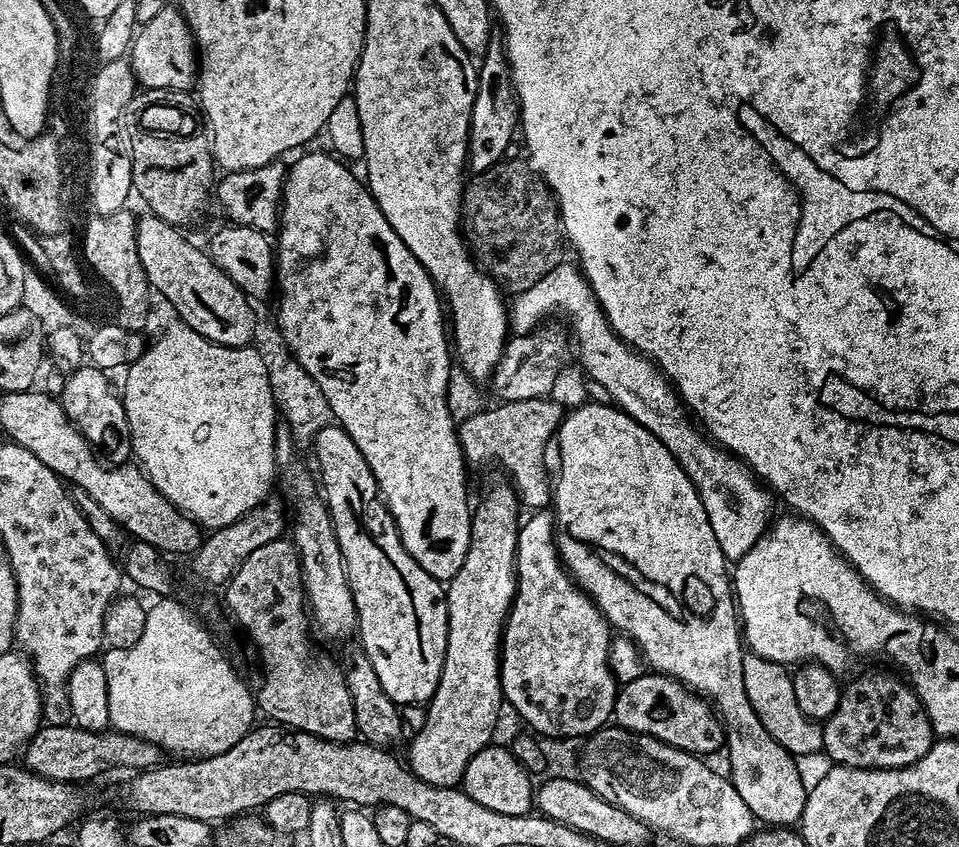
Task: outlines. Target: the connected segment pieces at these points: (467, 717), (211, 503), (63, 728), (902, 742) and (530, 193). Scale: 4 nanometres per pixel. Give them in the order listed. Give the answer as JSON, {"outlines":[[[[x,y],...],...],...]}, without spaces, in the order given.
{"outlines":[[[[507,479],[504,480],[494,481],[485,490],[484,497],[477,504],[475,501],[472,508],[472,533],[470,534],[470,546],[466,550],[466,558],[462,562],[458,574],[454,574],[446,584],[446,595],[448,597],[448,641],[446,642],[446,654],[444,655],[442,674],[436,687],[436,693],[432,695],[431,700],[426,705],[424,724],[421,728],[415,729],[414,735],[416,737],[413,738],[412,745],[408,748],[408,760],[406,759],[406,764],[410,771],[419,780],[425,780],[426,783],[433,784],[439,788],[454,788],[463,781],[464,771],[470,762],[470,758],[474,758],[474,754],[478,754],[478,750],[489,747],[492,731],[496,724],[496,717],[501,715],[502,712],[502,708],[500,708],[500,704],[502,705],[502,693],[500,691],[500,645],[504,635],[504,623],[508,621],[508,612],[512,608],[512,599],[516,597],[516,543],[518,542],[518,533],[520,533],[520,525],[522,523],[522,515],[520,516],[522,501],[515,487]]],[[[175,322],[156,341],[149,343],[144,349],[142,358],[138,358],[133,364],[127,365],[124,376],[124,388],[122,387],[122,399],[126,418],[130,422],[130,438],[132,439],[132,456],[141,472],[147,476],[149,482],[156,487],[159,492],[196,521],[204,530],[215,530],[230,526],[238,518],[242,518],[254,506],[258,506],[264,500],[269,499],[272,488],[272,480],[277,479],[278,469],[276,467],[276,455],[274,454],[274,434],[278,423],[278,409],[276,399],[270,390],[270,378],[266,374],[266,366],[258,354],[255,346],[246,348],[231,348],[210,342],[202,334],[198,334],[194,329],[183,322]]],[[[71,722],[62,724],[45,723],[29,741],[23,749],[23,767],[27,771],[34,772],[38,776],[45,776],[48,780],[60,780],[64,784],[73,782],[88,782],[95,776],[100,776],[103,772],[108,772],[111,768],[136,768],[132,770],[143,770],[155,768],[162,760],[162,749],[149,740],[143,740],[137,736],[132,736],[129,732],[117,732],[115,730],[105,730],[102,732],[91,732],[85,728],[78,728]]],[[[866,672],[854,682],[843,685],[838,710],[822,726],[823,753],[832,760],[831,763],[853,768],[898,769],[921,760],[932,748],[934,733],[925,708],[911,685],[903,677],[896,676],[886,672]]],[[[523,159],[501,160],[486,171],[475,173],[467,181],[461,204],[461,225],[473,259],[493,280],[503,287],[508,286],[511,289],[509,291],[529,289],[562,262],[562,234],[556,197]]]]}

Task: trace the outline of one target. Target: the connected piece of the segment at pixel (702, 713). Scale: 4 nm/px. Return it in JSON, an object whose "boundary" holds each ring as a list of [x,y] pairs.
{"boundary":[[[645,674],[623,685],[616,694],[614,720],[621,728],[653,736],[693,754],[721,751],[725,743],[724,726],[712,705],[673,676]]]}

